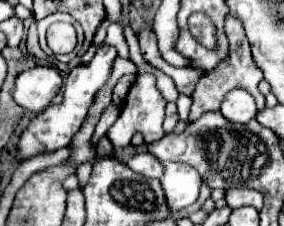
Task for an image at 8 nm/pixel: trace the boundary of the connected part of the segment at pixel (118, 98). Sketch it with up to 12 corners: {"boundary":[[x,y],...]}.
{"boundary":[[123,76],[115,85],[112,101],[123,105],[136,76]]}

